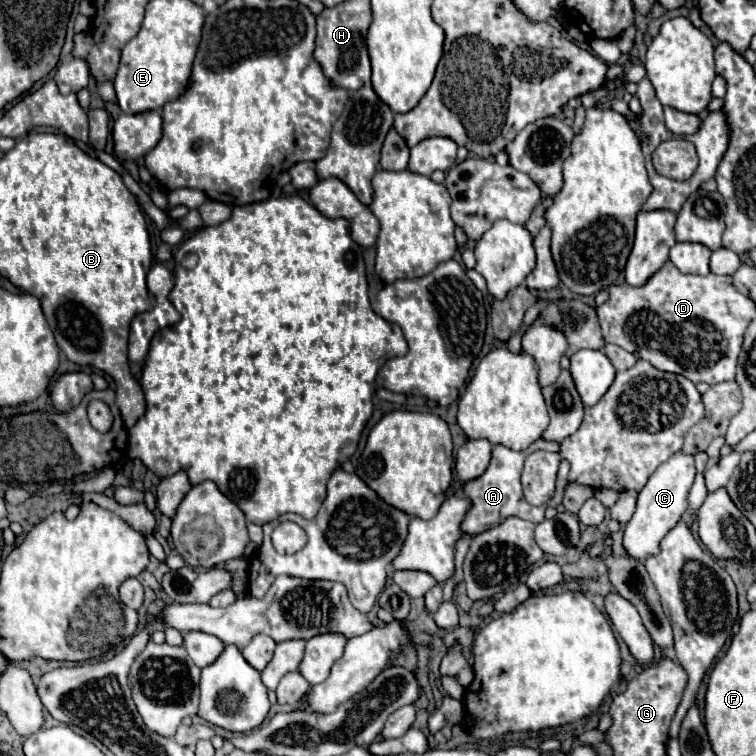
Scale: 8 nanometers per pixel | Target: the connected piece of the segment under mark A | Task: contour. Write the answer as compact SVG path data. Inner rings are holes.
M536 440L534 444L530 444L526 450L522 452L514 452L506 446L494 446L492 448L492 460L490 460L490 466L486 468L486 472L470 482L466 482L462 486L462 496L466 500L470 500L470 508L460 524L460 530L464 534L480 534L480 532L486 532L488 528L504 522L508 516L520 516L524 520L530 520L530 522L542 522L544 520L544 510L548 506L556 508L560 502L562 502L562 494L564 494L564 488L568 484L568 462L562 460L562 468L558 472L558 480L556 480L556 494L542 506L530 506L522 494L522 484L520 484L520 474L522 474L522 464L524 464L524 458L536 450L548 450L548 452L558 452L560 450L560 444L556 442L548 442L548 440Z

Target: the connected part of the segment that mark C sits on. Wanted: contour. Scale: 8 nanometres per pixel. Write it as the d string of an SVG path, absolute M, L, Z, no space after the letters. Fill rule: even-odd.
M676 452L668 462L656 468L646 486L640 490L636 512L624 528L624 548L630 558L646 560L660 552L660 540L680 522L682 514L688 510L688 492L692 488L694 476L694 456L684 456L682 452Z

